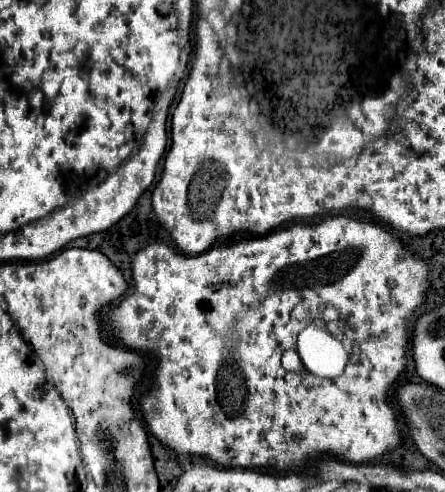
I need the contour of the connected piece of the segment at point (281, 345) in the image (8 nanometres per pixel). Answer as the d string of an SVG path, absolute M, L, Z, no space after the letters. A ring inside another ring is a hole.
M336 216L336 218L326 218L312 226L294 224L286 230L274 230L262 236L250 236L250 238L230 242L230 244L216 244L200 256L184 256L176 252L174 248L166 246L164 242L158 242L158 244L146 246L132 258L132 274L134 274L134 292L126 296L116 308L106 310L106 316L110 320L112 332L126 346L152 354L158 360L156 382L140 400L140 406L142 406L142 414L146 418L150 432L168 448L180 454L208 456L210 460L218 462L224 468L270 468L274 472L282 472L282 470L288 470L288 464L300 466L312 458L318 458L320 454L328 454L328 456L334 454L336 458L360 464L360 462L374 460L386 450L392 450L398 446L400 432L398 432L397 411L392 404L390 391L396 383L396 376L404 370L404 364L406 364L406 348L408 348L406 322L414 314L414 310L424 302L424 292L428 290L428 266L420 258L406 252L400 246L400 242L382 226L372 224L372 222L360 222L346 216ZM300 302L306 302L310 310L314 310L316 306L334 306L340 320L344 320L350 328L360 330L358 362L348 362L340 376L320 378L308 370L288 372L282 368L282 362L280 362L282 354L290 348L296 348L296 336L308 324L308 322L298 322L290 316L292 310Z

